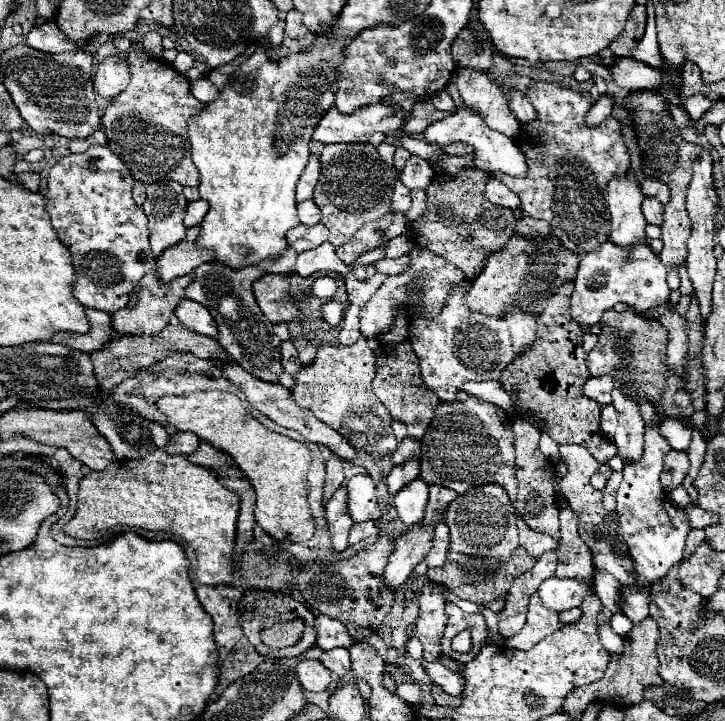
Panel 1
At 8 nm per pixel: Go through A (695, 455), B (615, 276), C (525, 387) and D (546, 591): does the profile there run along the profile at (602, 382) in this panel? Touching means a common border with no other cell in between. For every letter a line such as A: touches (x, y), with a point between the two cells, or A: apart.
A: apart
B: apart
C: touches (587, 395)
D: apart

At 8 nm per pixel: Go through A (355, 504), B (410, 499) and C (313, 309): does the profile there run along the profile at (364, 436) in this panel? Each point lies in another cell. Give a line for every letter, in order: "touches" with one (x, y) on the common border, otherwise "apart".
A: apart
B: apart
C: touches (317, 351)

